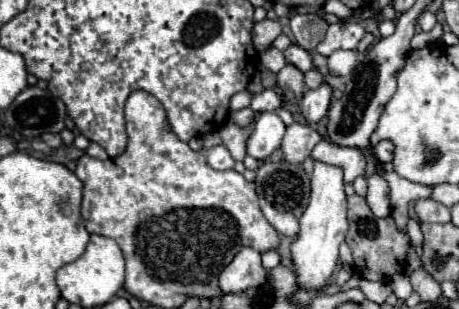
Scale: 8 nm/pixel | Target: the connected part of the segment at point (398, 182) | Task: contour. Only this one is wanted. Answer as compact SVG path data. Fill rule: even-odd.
M380 172L382 178L386 178L390 186L390 204L392 204L392 218L396 220L396 226L406 232L406 220L408 220L408 204L418 198L430 198L432 188L422 186L416 182L410 182L396 172Z

